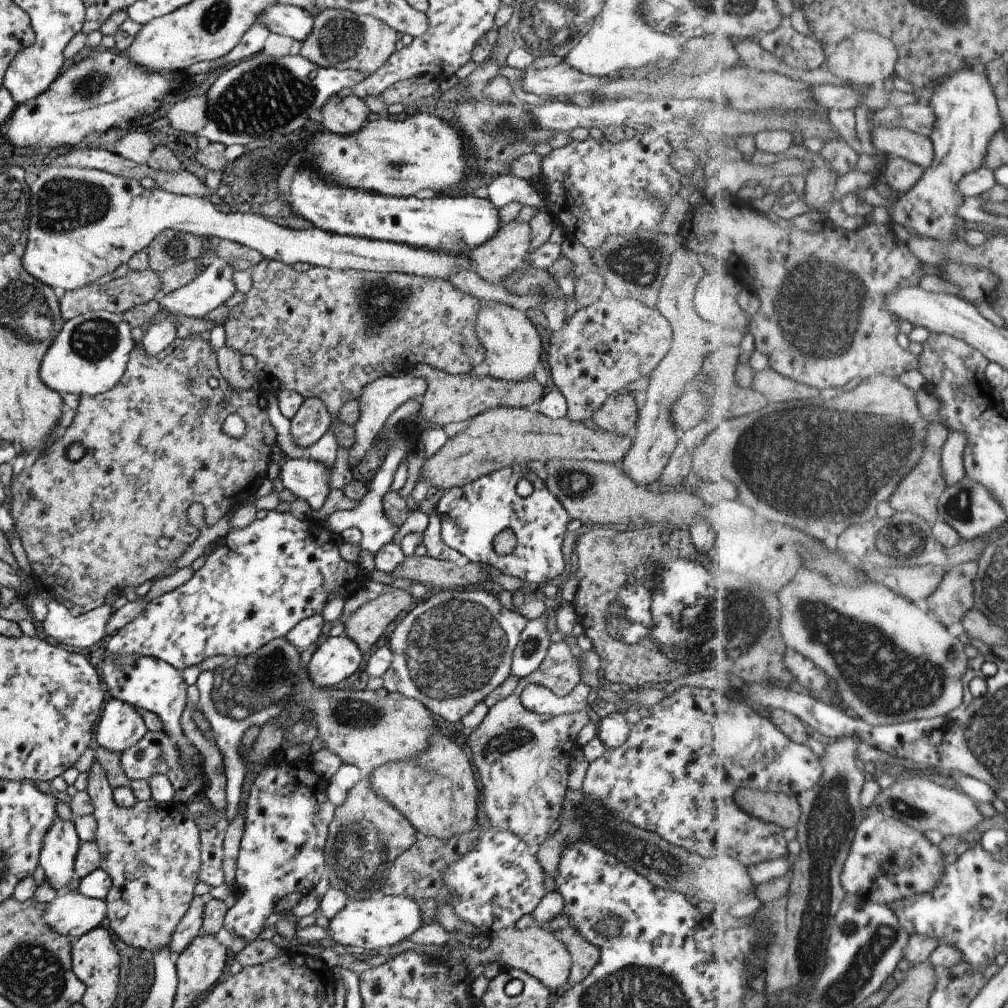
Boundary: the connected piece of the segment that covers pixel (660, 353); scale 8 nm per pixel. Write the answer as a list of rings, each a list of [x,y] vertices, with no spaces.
[[[603,297],[594,304],[579,306],[577,312],[563,323],[556,332],[552,331],[548,340],[549,372],[566,398],[567,418],[578,424],[592,419],[592,414],[596,414],[596,410],[600,410],[612,394],[625,392],[631,382],[644,376],[650,377],[671,349],[673,332],[670,322],[656,307],[650,308],[634,298]]]

